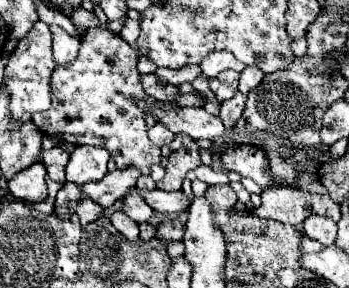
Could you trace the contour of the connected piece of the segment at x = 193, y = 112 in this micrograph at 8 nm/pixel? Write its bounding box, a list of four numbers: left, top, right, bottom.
[135,100,225,140]

